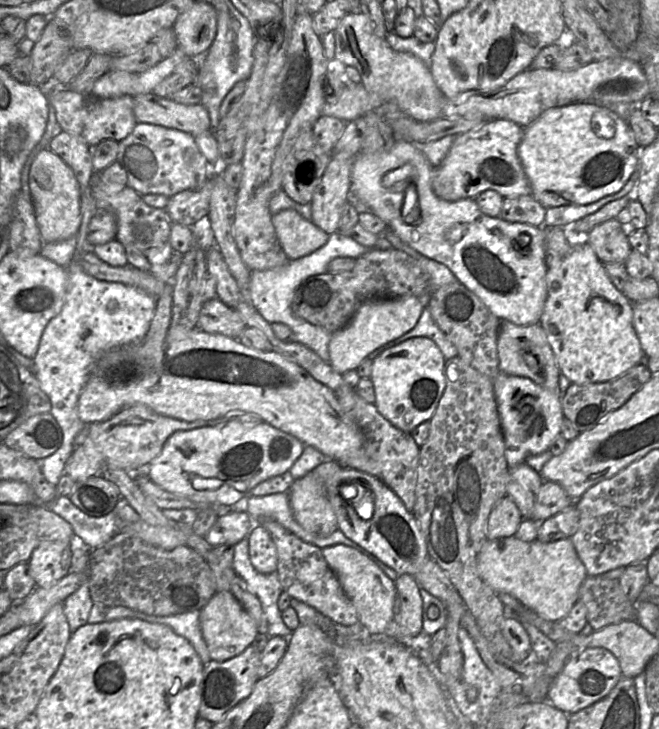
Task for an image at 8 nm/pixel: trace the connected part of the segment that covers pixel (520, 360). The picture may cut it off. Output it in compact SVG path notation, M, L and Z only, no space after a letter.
M500 320L497 335L497 356L499 370L502 373L529 378L548 390L559 391L560 370L546 335L539 324L516 325L508 320Z

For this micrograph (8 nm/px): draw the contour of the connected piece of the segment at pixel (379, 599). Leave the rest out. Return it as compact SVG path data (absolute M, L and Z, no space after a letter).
M336 544L323 548L322 554L354 605L358 623L367 633L385 633L393 620L393 606L397 595L395 581L391 580L370 558L354 548Z

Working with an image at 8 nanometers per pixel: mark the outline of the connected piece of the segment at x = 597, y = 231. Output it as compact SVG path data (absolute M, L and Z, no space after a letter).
M618 218L609 219L595 226L588 235L588 243L602 264L618 262L625 264L631 246Z

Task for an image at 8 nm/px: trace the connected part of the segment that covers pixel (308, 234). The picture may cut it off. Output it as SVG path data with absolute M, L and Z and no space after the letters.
M294 209L272 215L272 222L282 249L289 259L298 259L320 247L329 235Z

